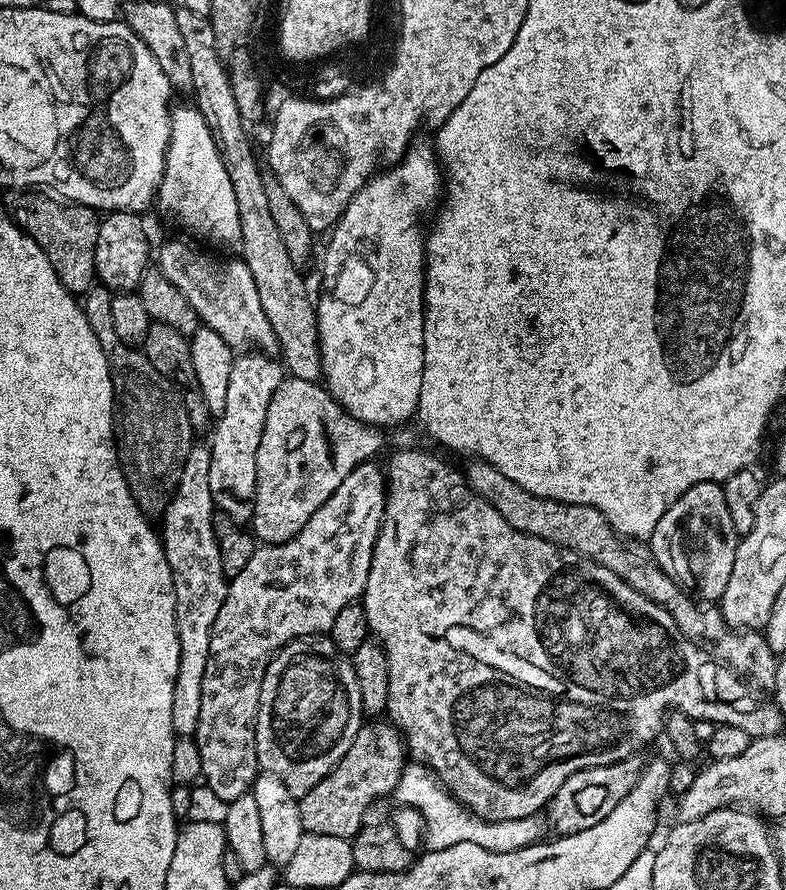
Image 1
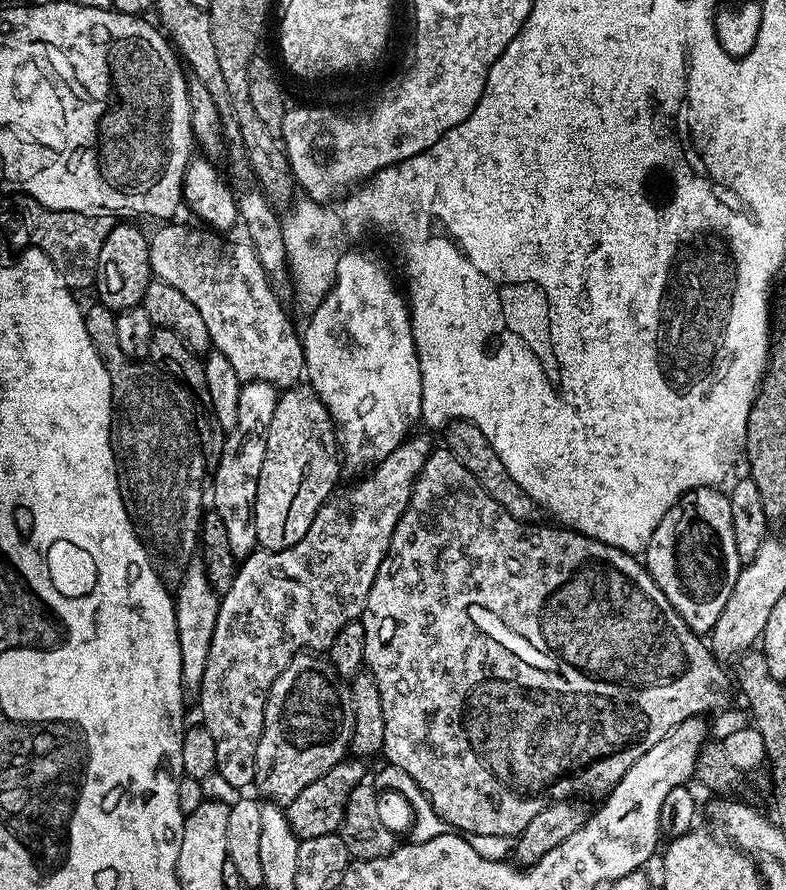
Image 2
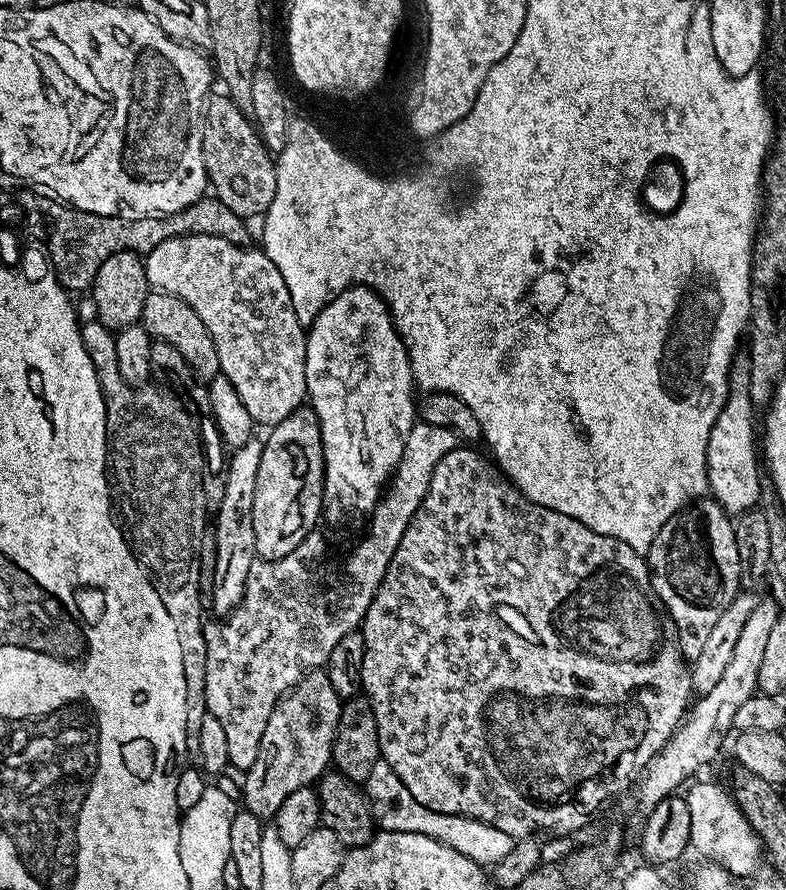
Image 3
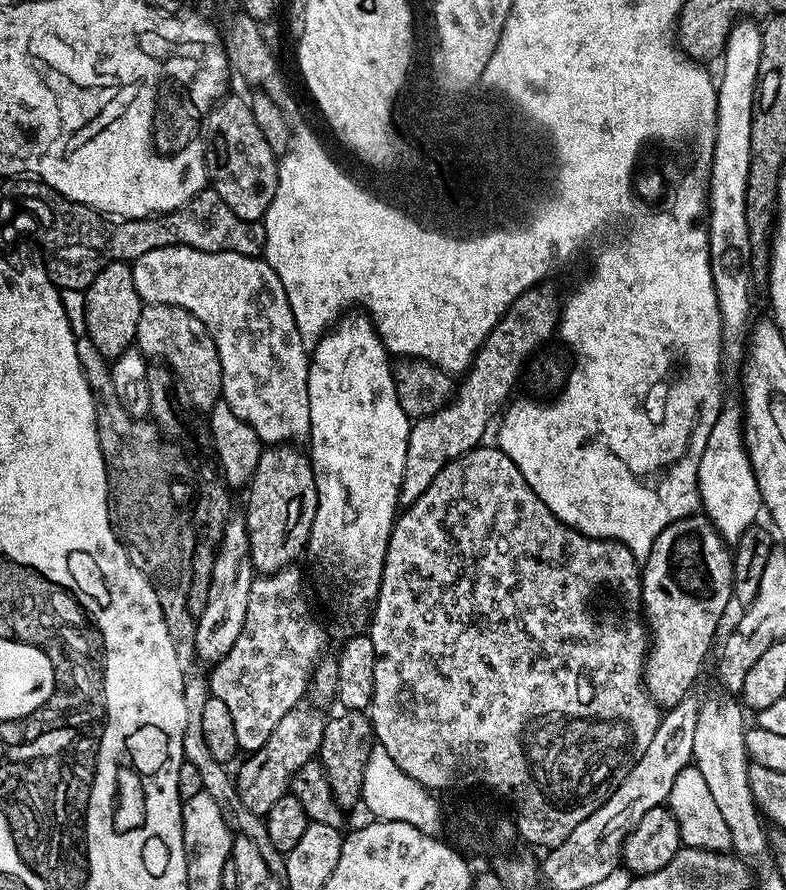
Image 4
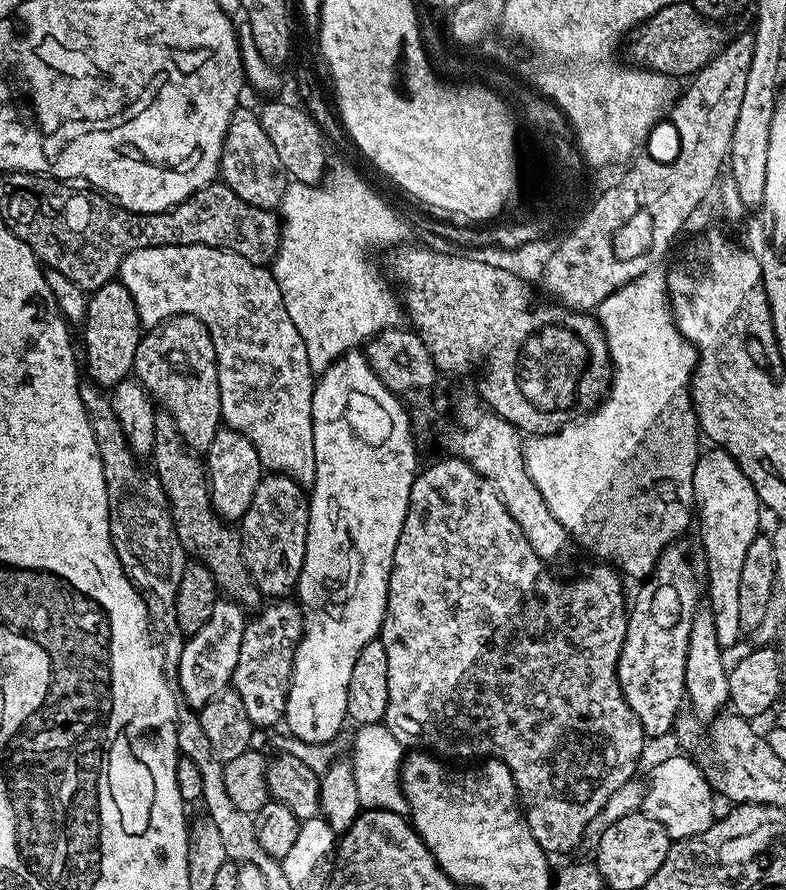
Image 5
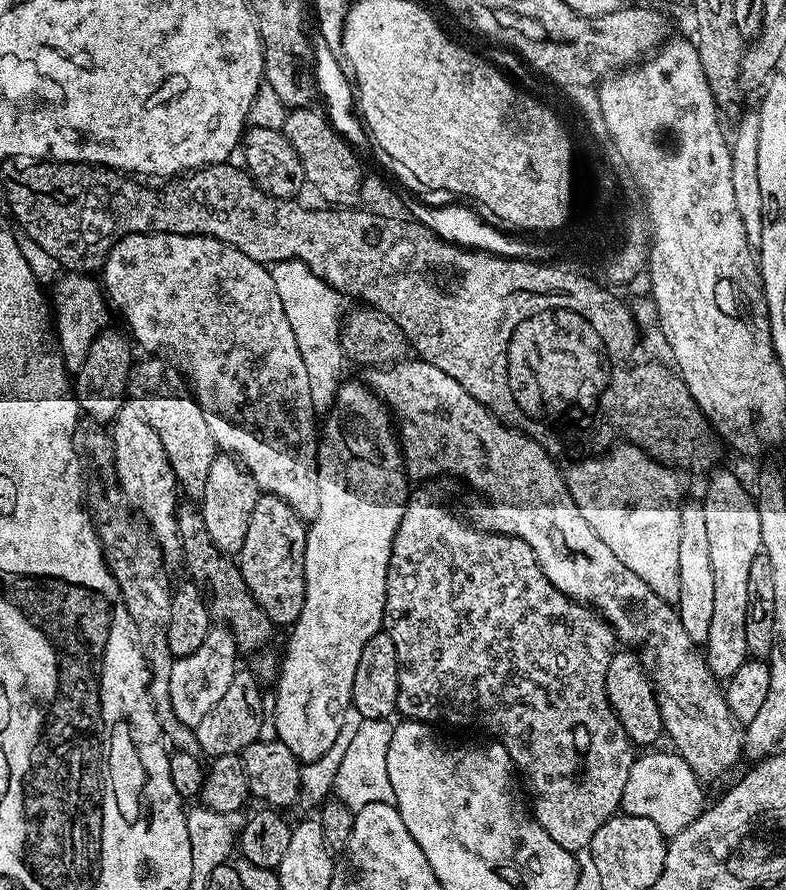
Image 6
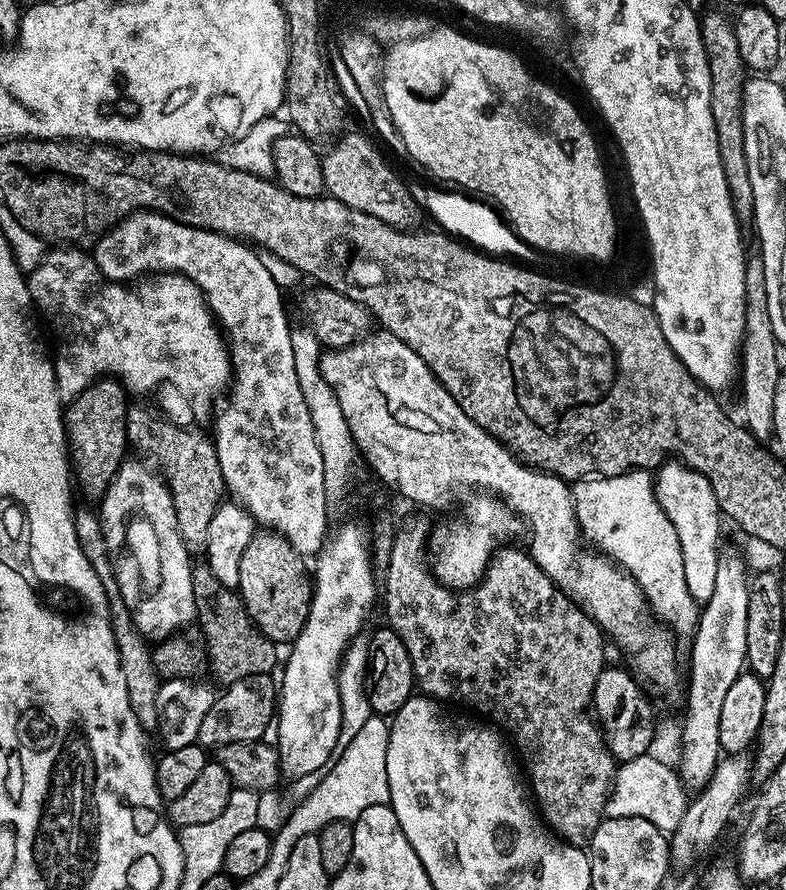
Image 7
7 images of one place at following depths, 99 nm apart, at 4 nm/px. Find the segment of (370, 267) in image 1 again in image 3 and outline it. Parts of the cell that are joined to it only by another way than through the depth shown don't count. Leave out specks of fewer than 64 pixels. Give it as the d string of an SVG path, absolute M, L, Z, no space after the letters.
M353 286L338 294L330 303L320 311L316 320L310 325L306 332L306 386L308 387L308 400L311 408L316 412L316 417L322 430L322 450L324 451L324 507L322 509L323 519L336 524L339 520L348 520L351 516L367 517L376 508L380 501L390 477L395 472L398 462L402 458L402 450L406 446L406 438L410 434L413 424L418 420L418 404L412 401L412 367L408 361L408 351L402 342L402 338L396 333L396 327L392 321L389 305L372 288Z

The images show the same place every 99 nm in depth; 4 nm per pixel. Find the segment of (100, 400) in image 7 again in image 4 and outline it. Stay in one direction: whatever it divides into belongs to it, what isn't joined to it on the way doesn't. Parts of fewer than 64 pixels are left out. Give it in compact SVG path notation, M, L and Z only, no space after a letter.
M124 262L106 265L83 293L85 330L88 337L96 343L101 354L109 358L121 356L136 342L142 299L140 300L140 292L136 289L136 280L128 268L131 267Z

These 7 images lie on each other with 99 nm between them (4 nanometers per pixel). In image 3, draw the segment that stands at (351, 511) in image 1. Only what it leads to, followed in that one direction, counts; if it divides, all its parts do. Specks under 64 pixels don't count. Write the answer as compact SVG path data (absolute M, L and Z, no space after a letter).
M423 422L413 424L390 483L375 510L370 513L372 525L368 533L353 546L352 553L341 564L328 560L328 540L320 530L314 530L306 534L306 538L302 538L302 542L298 542L298 546L290 550L286 558L256 559L250 566L246 590L239 606L226 618L216 622L220 624L205 623L207 715L222 722L222 730L226 733L228 763L233 769L246 770L254 766L262 734L266 734L266 722L270 722L270 714L274 714L278 701L306 673L323 669L334 646L338 646L346 634L357 631L363 625L366 610L370 610L370 602L386 574L390 558L394 558L394 550L398 550L398 542L402 542L402 534L406 534L410 518L414 518L418 506L422 506L422 498L426 498L430 478L434 478L434 466L438 466L438 462L442 462L442 458L446 458L446 454L450 454L450 450L457 446L458 437L451 428Z

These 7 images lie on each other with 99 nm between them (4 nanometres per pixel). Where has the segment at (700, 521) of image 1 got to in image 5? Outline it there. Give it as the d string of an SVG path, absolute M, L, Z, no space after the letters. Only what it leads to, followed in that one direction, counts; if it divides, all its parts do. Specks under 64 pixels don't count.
M677 538L660 552L650 578L639 585L636 601L631 601L628 614L628 629L618 658L618 686L626 698L626 706L634 710L634 718L642 722L645 737L664 736L673 731L680 708L686 704L686 652L690 646L690 630L702 604L702 582L708 579L708 562L704 545L699 539Z

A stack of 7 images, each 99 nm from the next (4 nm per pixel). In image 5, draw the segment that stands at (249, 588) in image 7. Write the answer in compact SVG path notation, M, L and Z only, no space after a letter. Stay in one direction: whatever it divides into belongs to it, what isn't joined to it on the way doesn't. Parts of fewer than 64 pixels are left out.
M261 475L258 490L254 490L254 499L250 502L250 510L246 510L238 524L242 554L261 597L288 598L296 591L306 554L308 501L302 485L289 476Z

